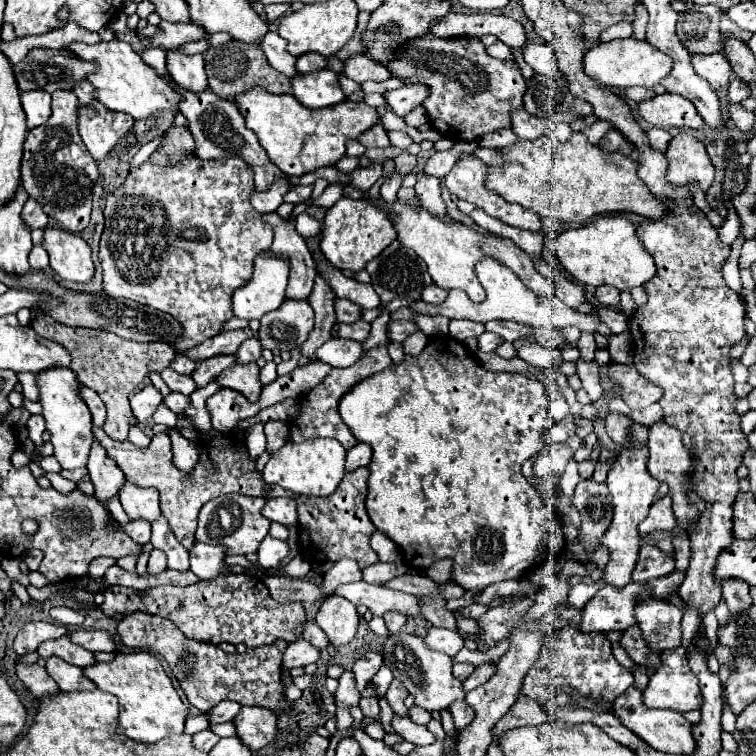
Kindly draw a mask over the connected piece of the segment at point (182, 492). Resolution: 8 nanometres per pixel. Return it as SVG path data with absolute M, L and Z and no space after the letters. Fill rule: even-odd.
M93 426L93 434L99 440L99 444L107 450L111 460L121 468L125 478L137 486L155 486L161 494L161 512L167 518L171 532L175 538L189 550L195 544L195 528L197 528L197 516L205 502L211 498L239 492L247 496L261 496L263 494L263 478L255 470L255 462L249 460L245 444L241 444L239 438L231 436L233 448L231 450L217 450L209 444L201 444L201 458L195 466L193 474L185 474L183 470L175 468L173 464L173 452L171 452L171 440L167 434L155 434L151 438L151 444L147 448L135 446L133 442L125 440L113 440L111 436L105 436L103 428Z

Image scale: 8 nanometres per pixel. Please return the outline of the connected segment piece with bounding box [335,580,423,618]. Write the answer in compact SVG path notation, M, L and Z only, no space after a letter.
M353 582L353 584L345 584L339 586L335 590L335 594L347 598L353 604L365 604L373 616L385 616L385 612L401 612L409 618L423 618L421 616L421 604L417 600L417 596L409 596L405 592L397 592L397 590L389 590L385 586L375 586L375 584L367 584L367 582Z

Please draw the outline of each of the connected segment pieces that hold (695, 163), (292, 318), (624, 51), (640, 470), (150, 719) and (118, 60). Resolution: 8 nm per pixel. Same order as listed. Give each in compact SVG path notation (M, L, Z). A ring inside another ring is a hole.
M677 134L669 142L665 158L669 162L665 176L667 182L675 186L683 186L687 182L699 182L703 190L711 186L713 164L701 140L693 138L691 134Z
M285 300L277 310L261 318L257 338L271 352L291 352L307 340L313 328L313 310L305 300Z
M623 38L593 46L583 58L583 68L587 76L609 88L631 88L631 86L653 88L665 76L669 76L673 68L673 60L669 60L669 56L665 56L665 52L661 52L659 48L653 48L647 40Z
M647 446L621 448L617 460L613 462L613 466L607 474L605 484L609 486L609 492L613 496L615 516L613 516L613 522L611 522L609 530L601 538L603 546L607 546L609 552L611 552L611 560L605 568L603 580L607 580L615 588L623 588L631 582L631 572L635 568L637 554L639 554L639 548L641 548L641 536L637 532L637 526L639 526L641 520L645 520L645 516L649 512L649 506L653 504L653 500L659 492L659 482L647 472Z
M149 652L117 654L111 662L97 662L87 666L85 676L103 692L111 692L119 700L119 732L139 742L159 742L167 736L183 734L189 708L179 698L171 678L165 674L161 662Z
M115 38L111 42L103 42L103 44L95 44L95 46L71 44L71 46L67 46L67 50L75 52L83 60L99 62L99 70L89 74L89 82L97 88L99 100L107 108L119 110L119 112L129 112L135 120L145 120L145 118L157 116L157 112L171 110L171 112L175 112L175 126L187 128L189 122L185 120L185 116L179 110L181 94L173 88L175 84L173 84L169 72L165 76L157 76L155 68L145 64L139 58L139 54L131 50L131 46L127 42Z

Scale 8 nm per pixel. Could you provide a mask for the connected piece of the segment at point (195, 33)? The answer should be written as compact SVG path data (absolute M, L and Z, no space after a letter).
M161 20L159 26L161 26L161 32L151 38L153 46L159 46L159 48L175 48L175 46L181 46L181 44L187 44L187 42L205 40L209 36L205 32L205 28L201 28L193 22L173 24L173 22Z

